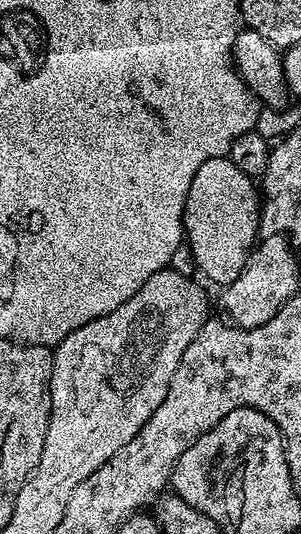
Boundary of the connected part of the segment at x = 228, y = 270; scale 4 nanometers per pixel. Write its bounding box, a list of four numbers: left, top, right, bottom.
[184,156,262,286]

